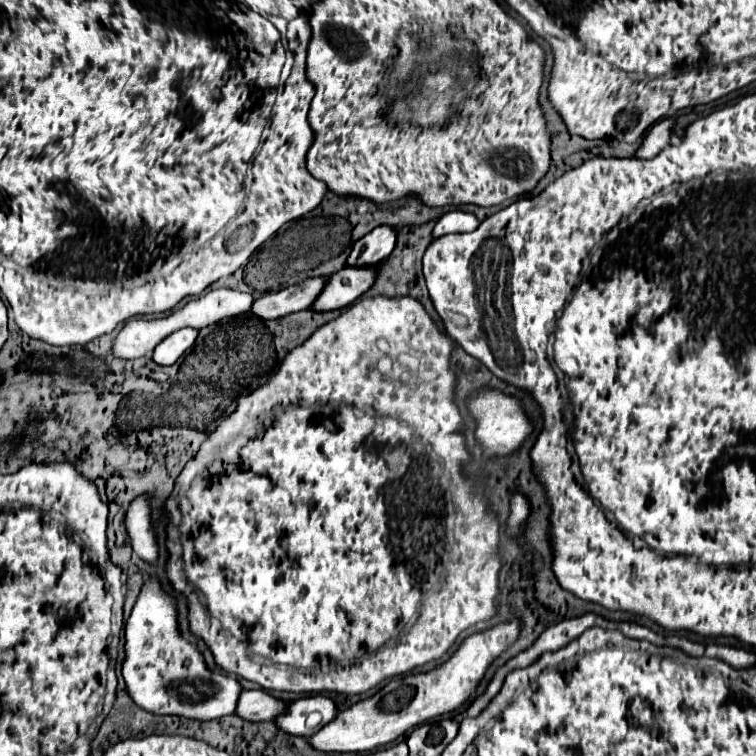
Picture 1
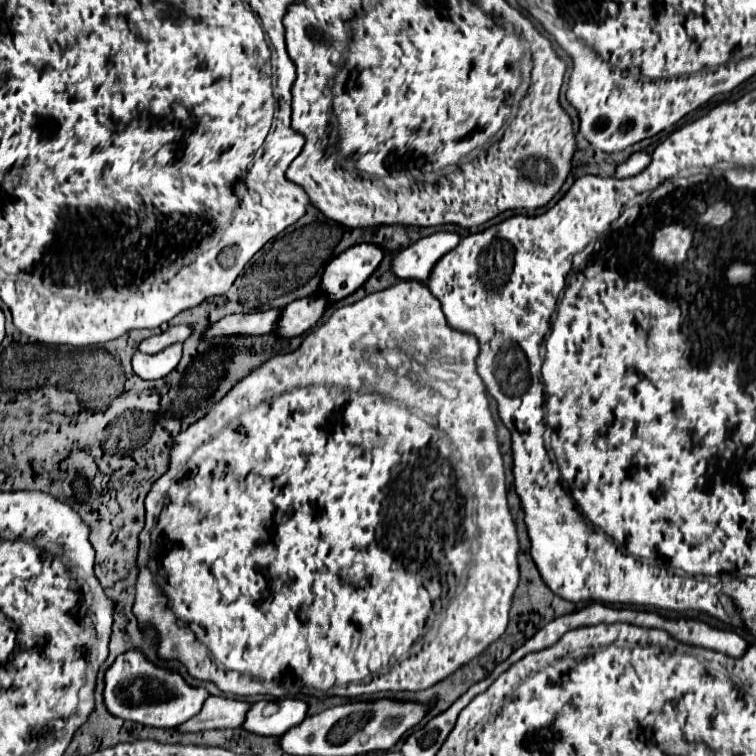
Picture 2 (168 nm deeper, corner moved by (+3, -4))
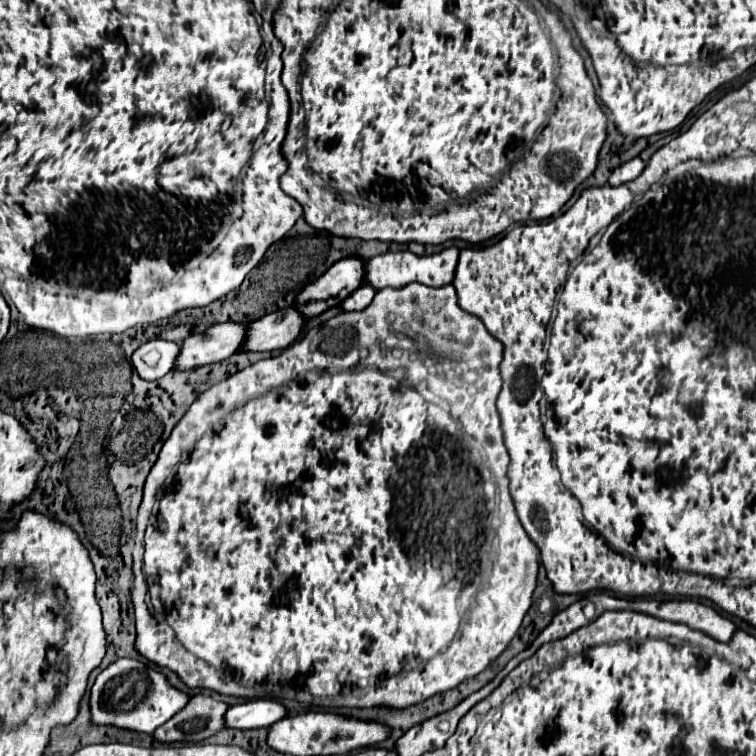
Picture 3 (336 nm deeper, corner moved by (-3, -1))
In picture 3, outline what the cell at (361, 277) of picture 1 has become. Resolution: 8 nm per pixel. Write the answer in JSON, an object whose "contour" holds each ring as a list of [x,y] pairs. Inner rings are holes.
{"contour":[[[284,308],[276,310],[272,314],[262,316],[260,320],[254,320],[248,324],[246,342],[242,344],[240,352],[272,352],[272,350],[284,350],[288,348],[302,332],[304,328],[304,316],[296,308]]]}

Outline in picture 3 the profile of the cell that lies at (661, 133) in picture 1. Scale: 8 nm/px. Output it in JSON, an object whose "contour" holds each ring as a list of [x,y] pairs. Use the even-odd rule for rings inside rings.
{"contour":[[[632,158],[630,162],[626,162],[626,164],[618,166],[618,168],[612,172],[612,176],[610,176],[608,184],[610,184],[610,186],[626,184],[626,182],[630,182],[630,180],[638,178],[642,170],[644,170],[644,162],[642,162],[640,158]]]}

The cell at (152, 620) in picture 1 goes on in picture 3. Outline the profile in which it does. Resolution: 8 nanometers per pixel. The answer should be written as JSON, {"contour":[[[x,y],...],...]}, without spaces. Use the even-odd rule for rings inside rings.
{"contour":[[[122,658],[98,674],[90,690],[90,720],[94,724],[118,726],[132,732],[152,734],[158,726],[162,726],[176,712],[180,712],[188,700],[190,696],[170,686],[164,674],[146,668],[138,660]]]}

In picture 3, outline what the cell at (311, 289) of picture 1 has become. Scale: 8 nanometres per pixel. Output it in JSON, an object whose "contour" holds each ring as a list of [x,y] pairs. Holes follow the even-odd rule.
{"contour":[[[236,322],[214,324],[206,332],[186,338],[180,346],[174,370],[186,372],[230,358],[244,344],[246,326],[248,324],[236,324]]]}

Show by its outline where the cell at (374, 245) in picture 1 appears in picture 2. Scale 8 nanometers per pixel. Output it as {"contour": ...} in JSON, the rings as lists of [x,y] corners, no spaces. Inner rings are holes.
{"contour":[[[354,245],[326,265],[322,275],[322,291],[330,301],[348,297],[368,281],[382,257],[384,249],[380,249],[380,245]]]}

